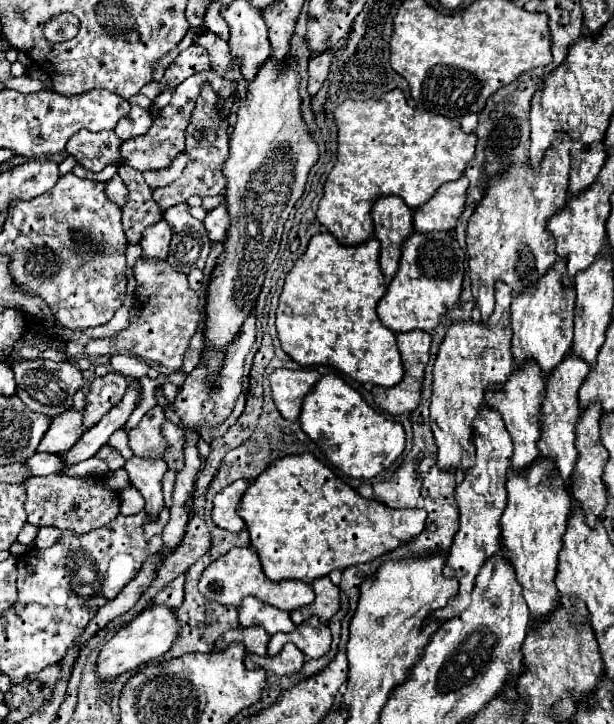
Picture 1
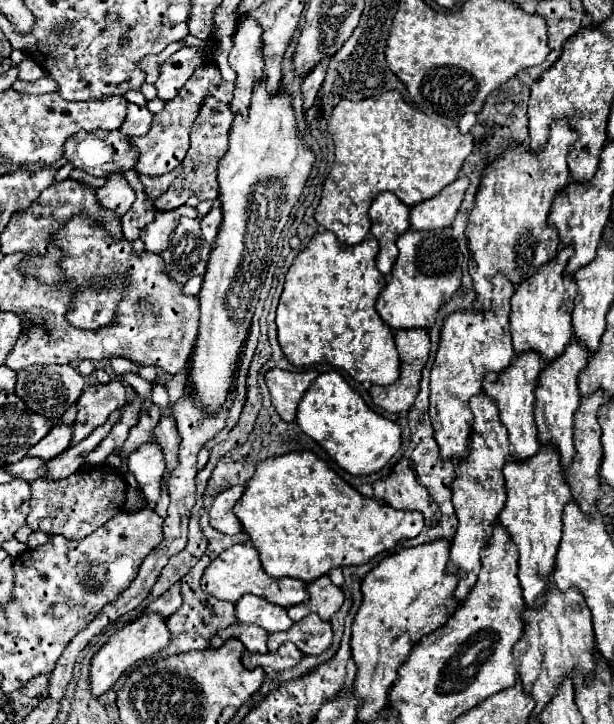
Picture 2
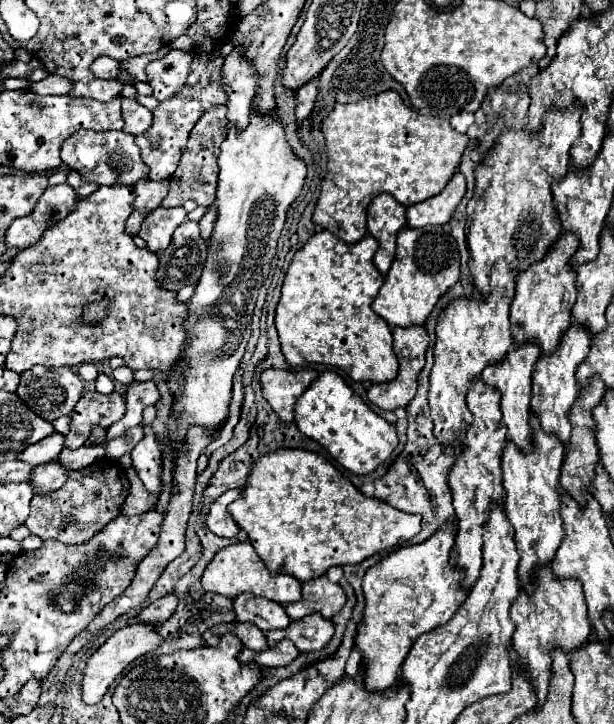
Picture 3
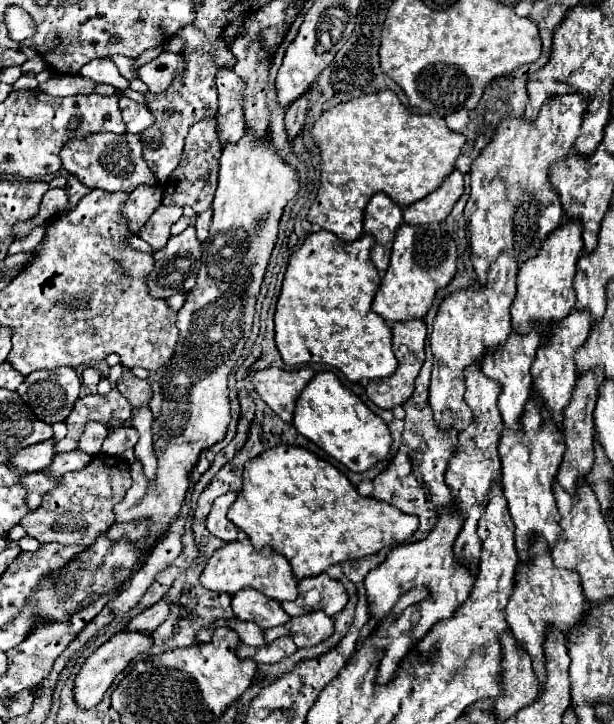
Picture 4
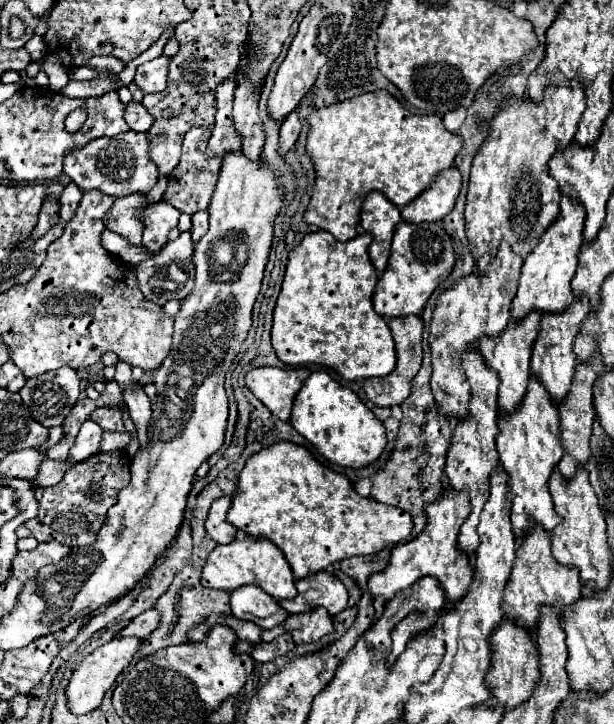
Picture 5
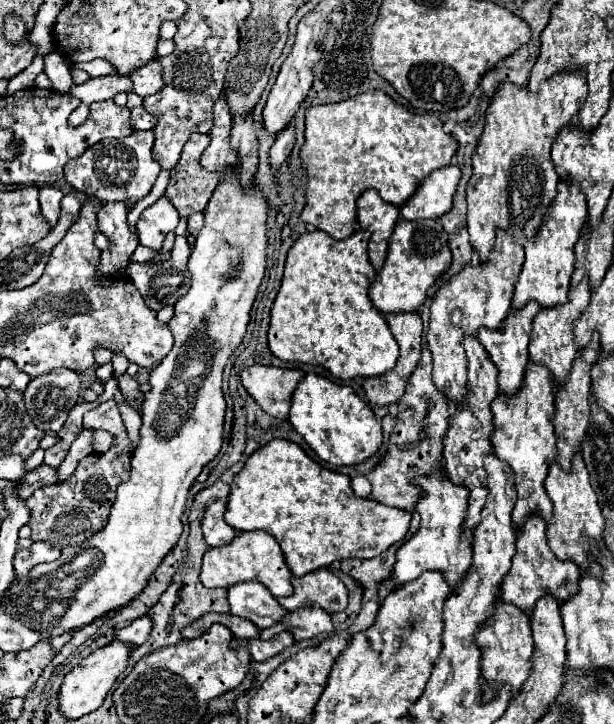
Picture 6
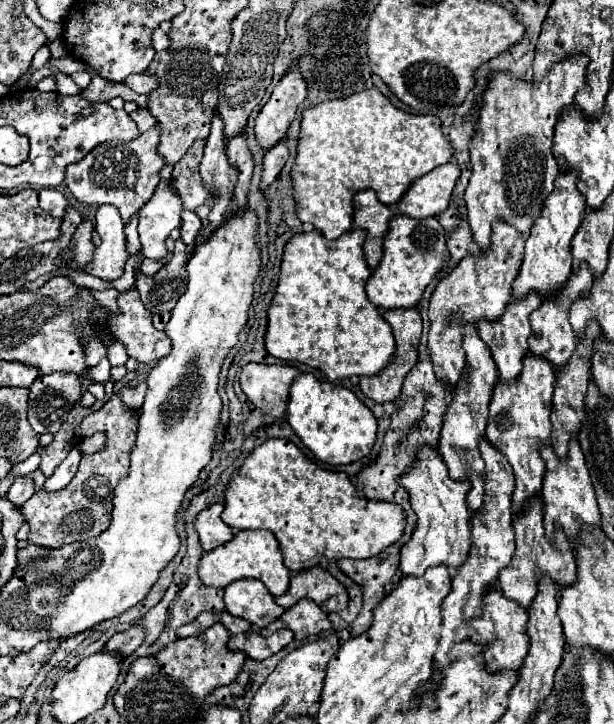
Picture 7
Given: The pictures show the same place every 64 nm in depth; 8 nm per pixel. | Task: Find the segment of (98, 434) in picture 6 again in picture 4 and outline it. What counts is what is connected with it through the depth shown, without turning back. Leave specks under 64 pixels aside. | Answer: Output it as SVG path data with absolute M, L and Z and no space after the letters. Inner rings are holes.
M132 426L130 428L116 428L108 434L102 448L104 448L104 454L108 454L108 456L120 456L124 450L134 448L136 442L138 442L136 428L132 428Z

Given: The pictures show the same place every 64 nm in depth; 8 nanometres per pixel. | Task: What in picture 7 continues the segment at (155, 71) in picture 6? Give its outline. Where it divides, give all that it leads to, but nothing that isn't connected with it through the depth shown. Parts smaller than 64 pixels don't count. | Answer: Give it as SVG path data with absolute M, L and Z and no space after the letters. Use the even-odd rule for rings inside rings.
M132 74L124 82L138 94L150 94L156 90L156 84L158 84L156 76L152 74Z

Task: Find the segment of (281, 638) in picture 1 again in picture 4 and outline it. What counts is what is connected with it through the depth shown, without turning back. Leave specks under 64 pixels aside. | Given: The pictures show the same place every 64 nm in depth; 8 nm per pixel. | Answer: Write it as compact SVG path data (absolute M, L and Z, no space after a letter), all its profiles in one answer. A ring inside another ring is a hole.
M316 610L306 616L292 618L284 626L266 630L264 638L266 638L266 644L272 644L280 636L292 636L292 640L298 648L312 648L312 646L324 642L332 632L334 632L332 618L328 618L322 610Z

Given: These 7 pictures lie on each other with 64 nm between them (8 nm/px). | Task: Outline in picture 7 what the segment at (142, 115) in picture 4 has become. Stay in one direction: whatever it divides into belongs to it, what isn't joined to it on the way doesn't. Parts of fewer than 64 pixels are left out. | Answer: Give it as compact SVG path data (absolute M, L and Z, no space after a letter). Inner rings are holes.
M138 108L138 110L134 110L130 116L132 116L132 120L136 122L136 126L138 126L140 132L150 130L152 126L156 126L156 118L148 112L148 108Z

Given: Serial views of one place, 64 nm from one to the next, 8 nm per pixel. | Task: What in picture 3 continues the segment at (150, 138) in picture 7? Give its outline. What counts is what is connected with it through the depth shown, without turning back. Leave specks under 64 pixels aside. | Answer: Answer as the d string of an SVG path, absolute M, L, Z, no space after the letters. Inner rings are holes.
M76 132L62 144L62 162L70 170L80 172L86 180L98 182L102 186L110 186L116 182L134 186L140 178L148 178L148 168L140 160L140 148L126 132Z

